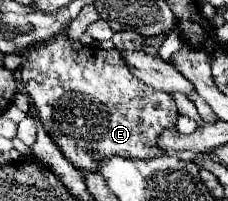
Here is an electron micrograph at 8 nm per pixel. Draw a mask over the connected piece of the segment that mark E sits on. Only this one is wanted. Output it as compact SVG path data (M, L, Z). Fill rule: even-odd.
M64 33L56 35L54 39L30 47L26 53L26 61L20 71L24 91L32 97L32 103L38 114L52 115L52 139L64 153L68 161L72 161L78 169L92 169L94 163L88 155L88 151L96 151L100 157L136 157L136 159L152 159L162 155L162 151L156 147L158 135L176 125L178 111L174 97L168 93L158 93L156 89L150 89L148 85L142 85L132 73L126 61L122 61L122 55L116 49L100 49L100 47L84 47L78 41L70 41Z

